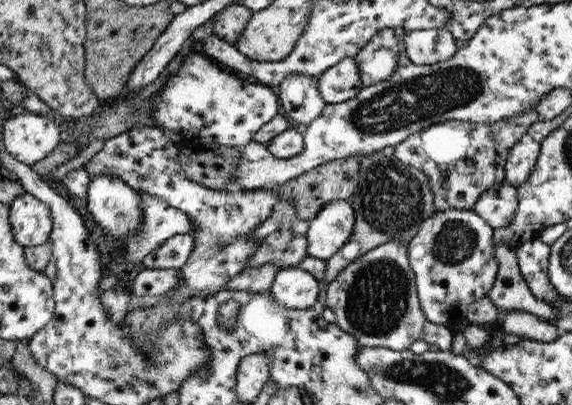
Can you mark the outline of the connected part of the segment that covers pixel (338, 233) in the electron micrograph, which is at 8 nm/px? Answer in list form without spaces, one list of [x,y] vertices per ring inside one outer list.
[[[346,199],[334,200],[326,203],[308,224],[308,256],[327,260],[348,243],[355,224],[354,209]]]

